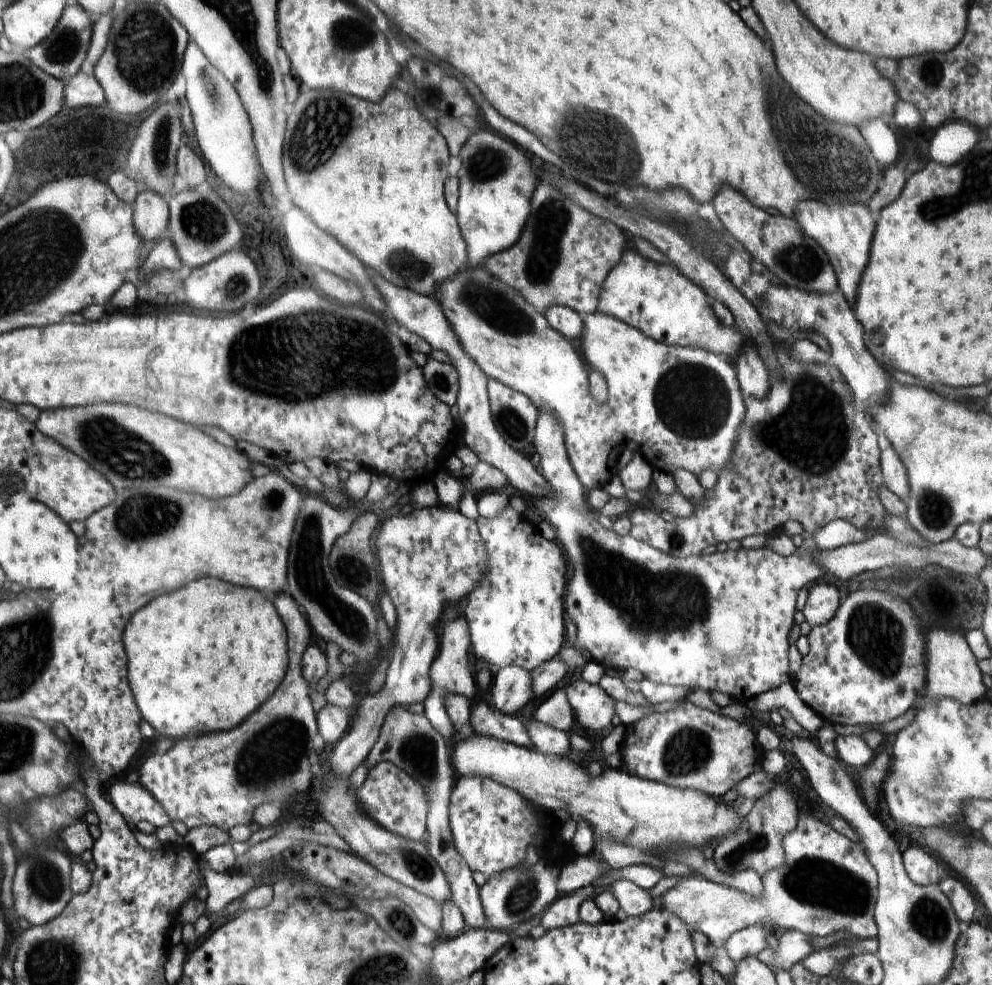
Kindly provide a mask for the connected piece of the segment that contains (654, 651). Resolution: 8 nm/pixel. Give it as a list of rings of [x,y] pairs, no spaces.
[[[539,410],[537,418],[537,432],[536,441],[534,441],[534,452],[540,454],[543,477],[552,485],[553,492],[546,497],[538,499],[534,497],[534,503],[537,507],[537,513],[546,519],[551,524],[555,531],[556,540],[562,543],[565,547],[566,554],[572,568],[571,579],[569,584],[568,593],[566,593],[566,610],[570,613],[577,630],[577,639],[579,646],[588,650],[591,654],[592,660],[601,664],[604,669],[638,669],[646,679],[672,686],[683,686],[687,688],[688,693],[694,689],[701,688],[706,692],[721,692],[727,694],[735,702],[740,700],[740,694],[762,694],[778,687],[784,683],[790,682],[791,672],[788,667],[788,648],[791,642],[789,634],[794,622],[794,613],[796,612],[796,597],[801,588],[812,584],[816,580],[820,580],[820,576],[828,573],[827,570],[818,562],[819,553],[823,551],[831,551],[836,547],[847,545],[848,543],[861,543],[865,540],[866,531],[856,528],[851,522],[846,519],[834,519],[832,522],[823,526],[813,536],[805,535],[802,544],[789,556],[783,557],[777,552],[774,552],[768,547],[761,549],[745,549],[741,547],[739,550],[727,549],[724,552],[710,551],[708,554],[701,554],[698,557],[675,557],[671,554],[664,554],[658,547],[650,546],[648,543],[640,539],[635,539],[629,534],[626,536],[619,535],[614,530],[606,529],[600,522],[596,522],[594,518],[586,516],[584,510],[584,486],[580,479],[577,477],[573,469],[572,462],[569,458],[568,448],[565,446],[565,430],[561,422],[555,417],[554,413],[549,410]]]

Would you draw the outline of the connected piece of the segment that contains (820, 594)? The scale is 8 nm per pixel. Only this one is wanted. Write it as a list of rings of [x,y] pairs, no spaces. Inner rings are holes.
[[[816,584],[809,588],[809,595],[803,609],[805,621],[811,627],[830,622],[838,607],[840,598],[836,587],[829,584]]]

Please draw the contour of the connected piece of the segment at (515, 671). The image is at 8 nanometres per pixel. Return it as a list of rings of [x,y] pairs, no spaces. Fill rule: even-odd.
[[[513,666],[499,669],[485,699],[492,707],[512,715],[535,696],[531,671]]]

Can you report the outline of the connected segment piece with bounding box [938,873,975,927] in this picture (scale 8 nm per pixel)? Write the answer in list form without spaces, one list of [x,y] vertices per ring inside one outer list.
[[[950,873],[944,874],[938,885],[949,898],[960,924],[963,927],[968,926],[973,921],[975,895],[968,891],[968,888],[964,886],[958,876]]]

